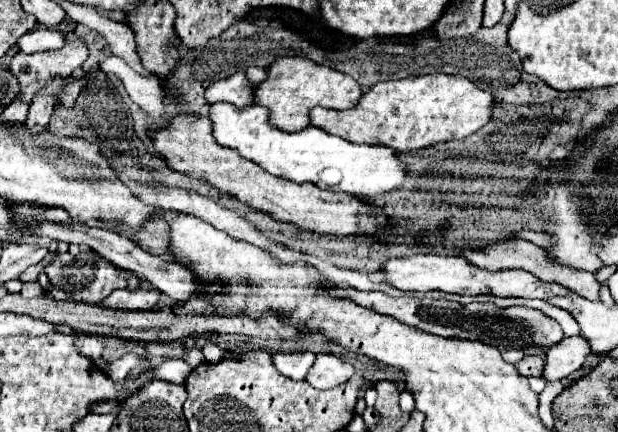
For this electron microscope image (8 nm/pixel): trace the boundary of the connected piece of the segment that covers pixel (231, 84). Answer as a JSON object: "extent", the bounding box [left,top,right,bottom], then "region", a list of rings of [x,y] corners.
{"extent":[205,72,255,108],"region":[[[235,72],[233,76],[211,84],[205,92],[205,100],[209,104],[231,102],[237,108],[245,108],[245,106],[251,106],[255,102],[253,100],[253,88],[255,88],[255,84],[251,84],[247,80],[245,72]]]}

